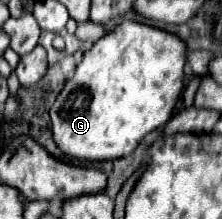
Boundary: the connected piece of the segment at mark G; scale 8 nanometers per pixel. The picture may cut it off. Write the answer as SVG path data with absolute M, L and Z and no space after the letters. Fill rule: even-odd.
M123 20L117 24L85 52L73 76L65 82L51 106L51 128L57 146L65 154L81 160L117 160L129 156L145 134L163 126L171 118L185 88L185 60L187 44L179 36L137 20Z

